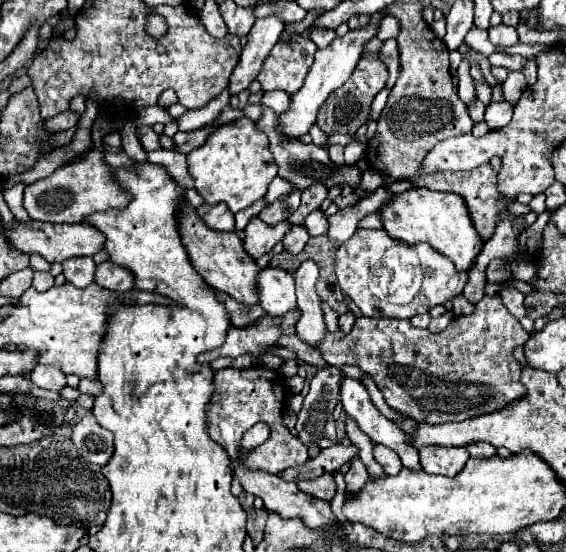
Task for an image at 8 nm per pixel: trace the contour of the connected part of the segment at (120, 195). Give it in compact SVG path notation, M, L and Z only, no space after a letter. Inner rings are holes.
M97 118L93 123L92 140L94 150L87 152L85 158L77 164L63 166L55 170L51 176L41 178L29 186L25 186L23 196L23 208L33 220L43 222L57 222L57 224L77 224L83 222L87 214L109 210L109 208L125 208L129 204L129 196L125 190L113 180L111 168L103 164L103 138L111 128L111 121Z

